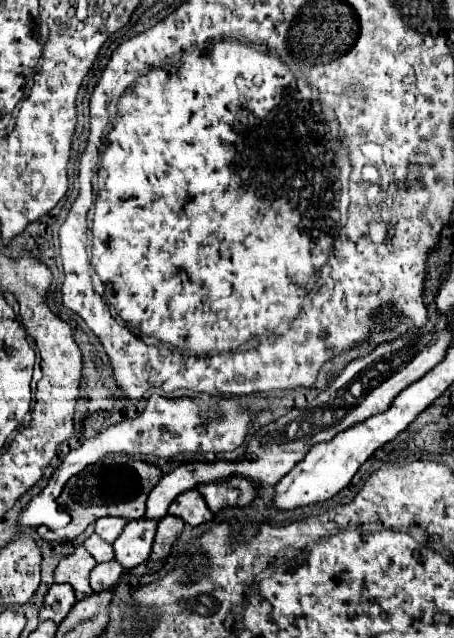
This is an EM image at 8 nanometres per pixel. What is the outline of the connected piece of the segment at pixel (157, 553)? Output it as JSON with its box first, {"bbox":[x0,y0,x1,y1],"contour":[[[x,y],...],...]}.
{"bbox":[149,514,185,562],"contour":[[[167,514],[165,518],[161,518],[157,524],[157,534],[155,534],[155,542],[153,542],[153,550],[151,550],[149,560],[165,562],[171,552],[171,544],[183,532],[183,526],[185,526],[185,522],[177,516]]]}

